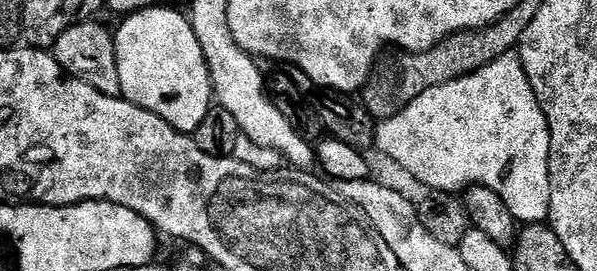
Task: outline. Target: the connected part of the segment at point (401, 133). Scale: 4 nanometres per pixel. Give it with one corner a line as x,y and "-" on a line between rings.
517,54
493,59
476,73
420,93
400,113
377,124
376,147
431,192
462,193
475,185
487,187
504,197
504,205
512,209
519,224
546,223
550,218
550,130

